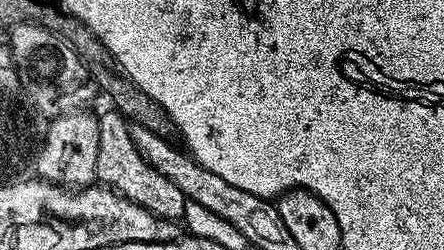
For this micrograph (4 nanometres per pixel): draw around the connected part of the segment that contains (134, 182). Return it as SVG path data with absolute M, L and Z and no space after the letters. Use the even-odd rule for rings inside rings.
M106 108L105 114L101 113L99 125L99 157L96 171L96 180L102 186L114 189L116 193L122 193L127 199L139 203L147 211L151 211L156 217L163 217L167 221L177 221L185 216L186 198L167 175L159 175L143 155L139 155L139 147L135 147L135 139L131 139L131 125L125 116L116 109Z

